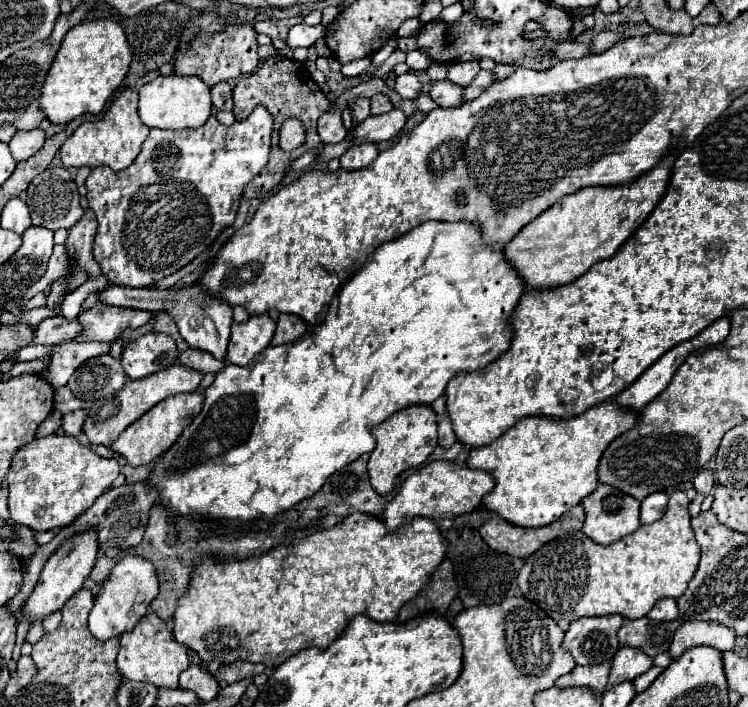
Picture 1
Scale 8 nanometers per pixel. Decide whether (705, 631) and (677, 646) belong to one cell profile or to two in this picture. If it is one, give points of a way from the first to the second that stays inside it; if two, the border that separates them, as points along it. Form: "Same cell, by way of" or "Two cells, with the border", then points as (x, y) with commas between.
Same cell, by way of (695, 633)

